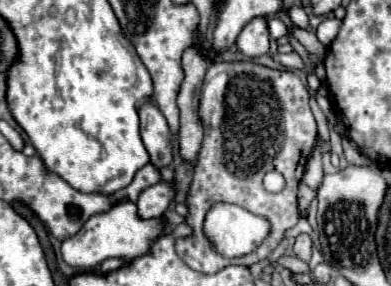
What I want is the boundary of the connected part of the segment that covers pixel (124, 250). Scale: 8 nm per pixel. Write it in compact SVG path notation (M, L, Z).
M115 203L115 207L111 207L111 211L93 215L77 235L65 239L61 243L61 255L67 265L77 267L77 269L95 267L109 257L119 257L119 259L131 261L139 255L145 255L149 251L149 243L161 231L163 231L163 219L145 221L135 215L135 203Z

